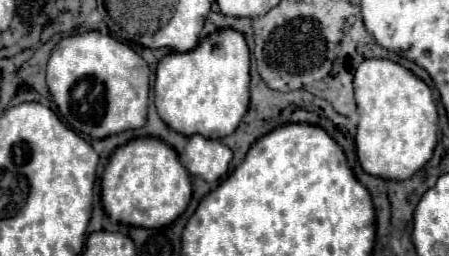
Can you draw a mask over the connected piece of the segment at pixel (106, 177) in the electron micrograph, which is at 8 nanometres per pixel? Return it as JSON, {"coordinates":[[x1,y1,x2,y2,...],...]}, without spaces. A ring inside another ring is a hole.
{"coordinates":[[138,137,138,139,128,141,126,145,120,145,112,153,102,175,102,203,104,203,106,215,118,223,126,223,134,227,154,229,154,227,170,225,178,215,184,213,184,209,188,207,190,195,192,195,190,173,180,163,176,151,168,143,156,137]]}

